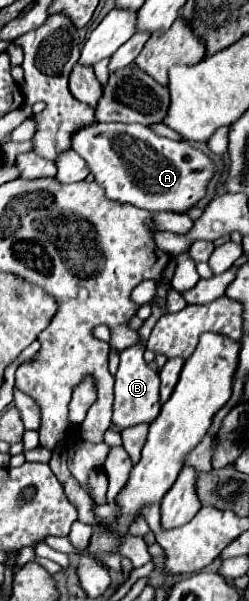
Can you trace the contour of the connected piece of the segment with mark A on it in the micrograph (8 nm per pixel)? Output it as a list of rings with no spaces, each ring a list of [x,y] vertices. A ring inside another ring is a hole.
[[[92,123],[84,125],[72,133],[70,147],[86,161],[96,183],[104,187],[106,197],[122,203],[132,203],[146,211],[188,211],[196,201],[206,193],[206,185],[214,173],[214,165],[202,151],[194,149],[186,141],[170,141],[158,137],[144,125],[126,125],[126,123]]]

